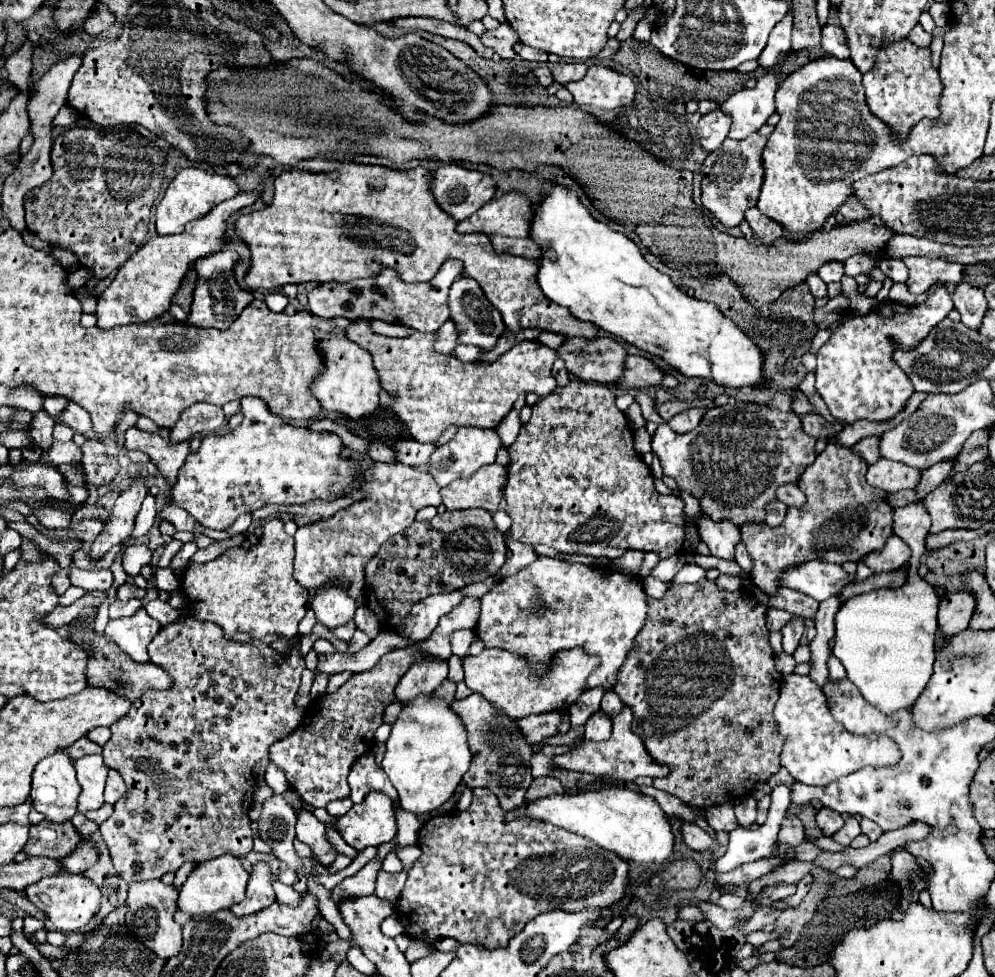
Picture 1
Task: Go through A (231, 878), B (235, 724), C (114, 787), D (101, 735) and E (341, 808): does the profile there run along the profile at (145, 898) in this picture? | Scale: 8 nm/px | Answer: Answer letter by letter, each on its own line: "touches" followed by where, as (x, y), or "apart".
A: touches (177, 899)
B: touches (144, 881)
C: apart
D: apart
E: apart

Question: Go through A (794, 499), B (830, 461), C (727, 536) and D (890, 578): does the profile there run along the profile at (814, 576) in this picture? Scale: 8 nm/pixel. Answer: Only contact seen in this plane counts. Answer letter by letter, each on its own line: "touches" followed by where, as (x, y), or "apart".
A: apart
B: touches (807, 562)
C: apart
D: touches (846, 586)

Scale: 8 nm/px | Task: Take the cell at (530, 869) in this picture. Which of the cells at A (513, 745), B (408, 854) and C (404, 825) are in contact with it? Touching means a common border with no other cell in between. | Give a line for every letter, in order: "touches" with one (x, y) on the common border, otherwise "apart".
A: touches (498, 799)
B: touches (417, 858)
C: touches (418, 833)

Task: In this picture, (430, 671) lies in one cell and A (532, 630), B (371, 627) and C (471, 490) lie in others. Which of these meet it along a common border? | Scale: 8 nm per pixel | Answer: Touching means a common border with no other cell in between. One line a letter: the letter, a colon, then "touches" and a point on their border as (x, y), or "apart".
A: apart
B: apart
C: apart

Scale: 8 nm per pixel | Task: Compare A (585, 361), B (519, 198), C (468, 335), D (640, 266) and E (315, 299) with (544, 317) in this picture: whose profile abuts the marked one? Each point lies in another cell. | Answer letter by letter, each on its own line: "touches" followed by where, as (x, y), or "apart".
A: touches (582, 337)
B: touches (475, 231)
C: touches (487, 298)
D: touches (562, 305)
E: touches (397, 275)

